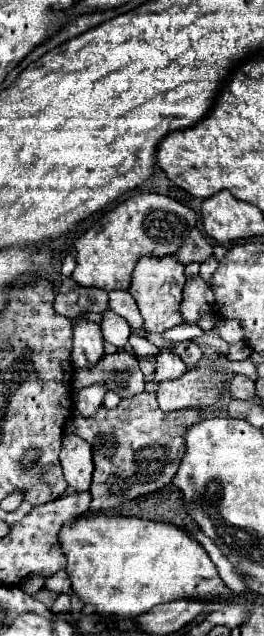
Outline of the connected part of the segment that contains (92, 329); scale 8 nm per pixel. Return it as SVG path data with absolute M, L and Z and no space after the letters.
M80 315L72 325L74 331L74 349L72 363L74 367L92 367L104 355L104 339L100 325Z

